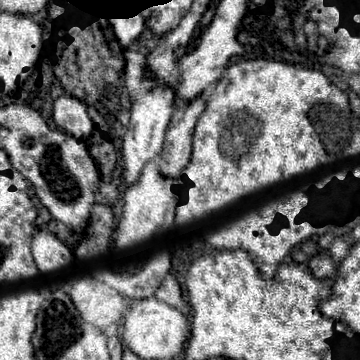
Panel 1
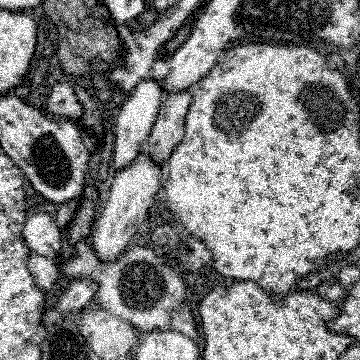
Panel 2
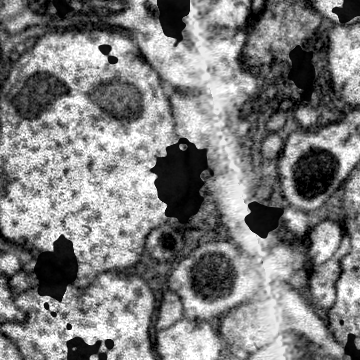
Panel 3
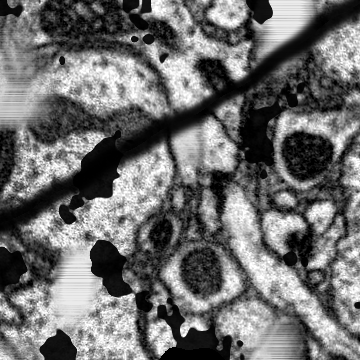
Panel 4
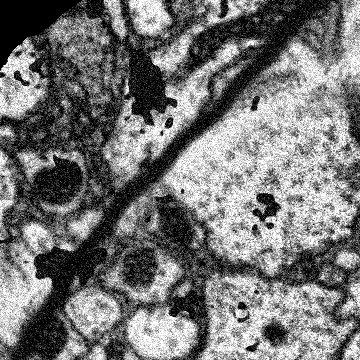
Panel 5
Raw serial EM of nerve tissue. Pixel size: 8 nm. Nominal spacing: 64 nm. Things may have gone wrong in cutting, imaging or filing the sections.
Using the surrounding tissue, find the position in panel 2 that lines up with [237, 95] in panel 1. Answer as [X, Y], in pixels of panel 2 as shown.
[232, 80]

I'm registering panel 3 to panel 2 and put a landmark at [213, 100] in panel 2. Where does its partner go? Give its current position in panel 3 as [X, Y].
[143, 90]

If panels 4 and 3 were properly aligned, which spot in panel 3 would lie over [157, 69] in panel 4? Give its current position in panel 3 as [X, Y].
[144, 44]

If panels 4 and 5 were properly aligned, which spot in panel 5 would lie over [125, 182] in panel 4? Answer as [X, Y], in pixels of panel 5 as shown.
[211, 184]

